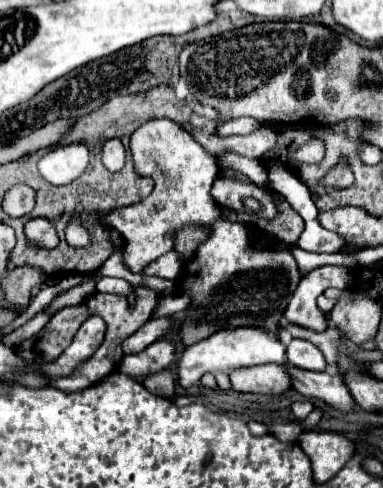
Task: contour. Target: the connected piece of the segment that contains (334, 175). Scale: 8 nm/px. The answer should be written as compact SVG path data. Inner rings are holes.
M340 160L326 175L326 183L334 187L350 187L354 183L354 173L345 160Z

